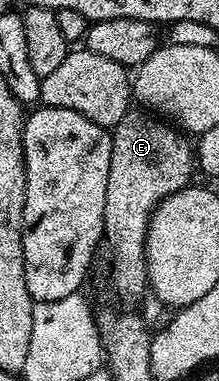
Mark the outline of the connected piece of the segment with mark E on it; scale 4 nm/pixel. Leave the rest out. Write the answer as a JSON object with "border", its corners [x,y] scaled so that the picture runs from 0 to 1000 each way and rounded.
{"border":[[[598,289],[511,341],[493,509],[475,520],[475,661],[502,680],[502,745],[539,777],[612,787],[671,774],[667,617],[685,572],[740,528],[872,480],[895,399],[808,333],[648,289]]]}

